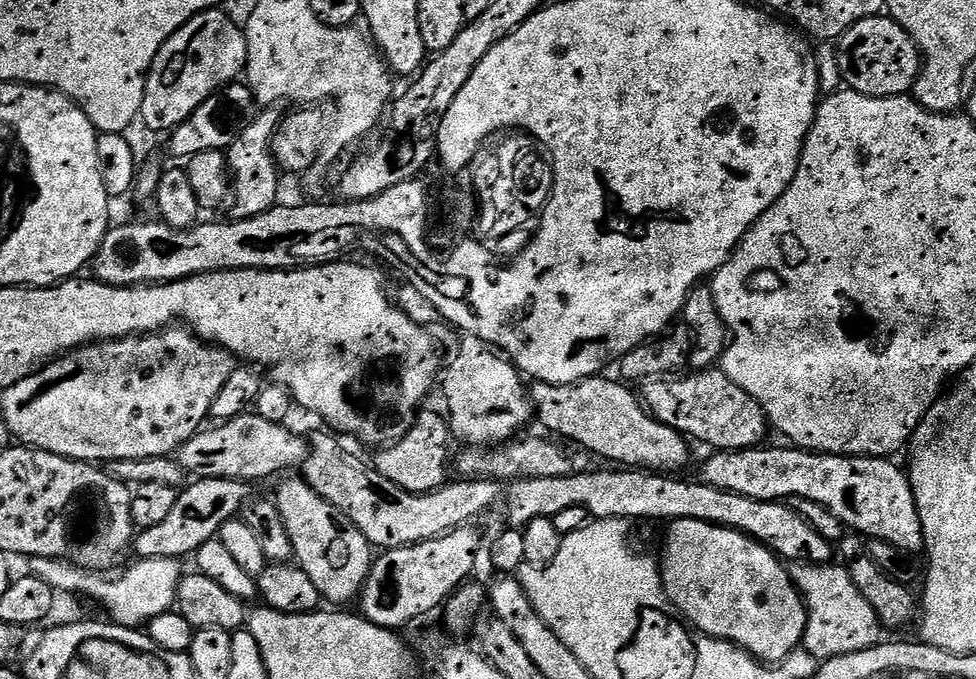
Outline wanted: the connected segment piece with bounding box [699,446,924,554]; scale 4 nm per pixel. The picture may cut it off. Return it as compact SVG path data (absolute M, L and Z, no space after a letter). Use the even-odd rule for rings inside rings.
M757 446L733 452L713 451L712 457L701 466L699 479L718 490L742 494L746 498L781 502L790 502L793 498L806 498L810 502L818 502L818 506L826 506L826 510L830 510L834 518L843 522L845 529L861 537L890 542L890 546L898 546L898 550L903 552L924 552L922 518L918 518L912 483L901 465L899 468L898 465L892 464L896 462L883 456L832 456L829 452L810 452L795 446L768 447Z

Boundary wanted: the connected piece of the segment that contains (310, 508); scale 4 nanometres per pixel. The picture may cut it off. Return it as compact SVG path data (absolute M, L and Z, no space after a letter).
M284 480L274 495L276 509L286 522L290 534L295 563L302 571L310 574L310 582L318 586L321 597L332 606L348 606L357 599L364 589L374 559L374 545L364 537L362 530L342 514L326 498L322 498L303 480Z

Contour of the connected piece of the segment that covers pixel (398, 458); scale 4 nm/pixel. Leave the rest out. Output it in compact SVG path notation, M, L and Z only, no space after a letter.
M423 412L415 417L411 428L401 440L381 447L374 459L378 474L382 474L382 478L390 478L394 486L402 486L402 490L407 492L437 492L450 480L448 464L450 468L454 452L448 449L448 443L453 443L454 437L449 421L441 413L440 417L436 412Z

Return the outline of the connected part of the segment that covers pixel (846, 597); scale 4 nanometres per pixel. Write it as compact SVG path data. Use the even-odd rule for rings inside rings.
M792 564L789 567L789 576L799 589L808 611L803 649L822 662L874 648L881 643L881 634L884 634L874 608L850 578L847 567L835 564Z

